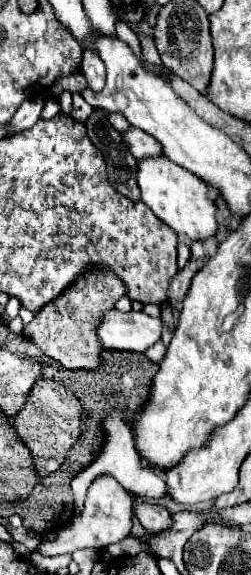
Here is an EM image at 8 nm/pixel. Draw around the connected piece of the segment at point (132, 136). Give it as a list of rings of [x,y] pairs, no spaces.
[[[131,126],[131,130],[127,130],[127,132],[123,134],[123,142],[127,144],[129,152],[131,152],[137,160],[163,156],[163,150],[161,150],[161,146],[157,144],[157,140],[151,138],[149,134],[145,134],[143,130],[137,130],[135,126]]]

